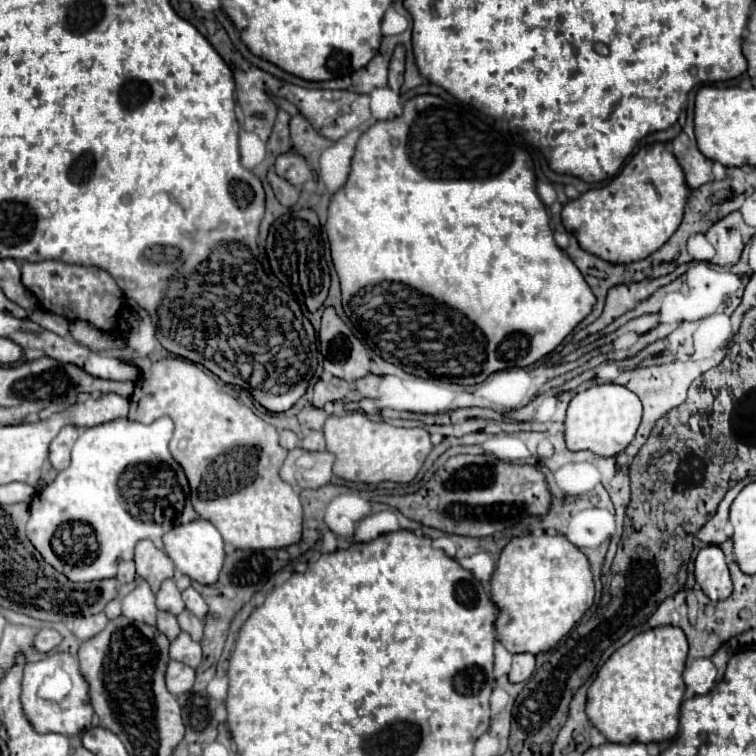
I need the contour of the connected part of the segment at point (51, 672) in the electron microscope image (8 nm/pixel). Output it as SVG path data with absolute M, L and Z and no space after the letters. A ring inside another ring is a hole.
M55 652L39 662L29 662L23 672L21 702L37 732L59 732L65 736L81 734L91 728L93 706L89 698L89 684L81 674L79 660L67 652Z

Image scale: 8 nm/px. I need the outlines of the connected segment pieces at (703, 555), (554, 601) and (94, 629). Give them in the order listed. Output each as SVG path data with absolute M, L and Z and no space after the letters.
M719 546L701 548L695 558L695 580L711 600L725 600L731 596L731 574Z
M563 534L513 538L503 548L491 576L491 598L499 606L497 640L511 654L547 652L571 632L593 604L589 560Z
M103 612L101 614L95 614L95 616L77 616L75 622L73 622L73 634L81 642L85 642L85 640L97 636L105 628L107 622L109 620L107 620L107 616Z

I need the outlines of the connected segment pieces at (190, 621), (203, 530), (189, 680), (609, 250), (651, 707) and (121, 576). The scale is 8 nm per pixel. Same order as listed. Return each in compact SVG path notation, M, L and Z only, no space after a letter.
M189 610L181 612L181 614L177 616L177 620L179 620L181 630L187 632L195 642L199 642L199 640L203 638L203 622L201 622L197 616L193 616Z
M197 518L189 524L181 524L177 528L171 528L163 536L163 544L165 544L165 552L175 562L179 572L183 572L185 576L189 576L191 580L197 580L201 584L215 584L217 582L219 572L223 568L223 560L225 560L225 550L223 550L223 538L211 522Z
M171 660L167 666L167 690L175 696L185 694L193 688L195 682L195 670L189 668L183 662L175 662Z
M655 142L643 146L607 186L569 200L561 218L581 248L613 264L627 264L647 258L669 240L683 220L687 194L689 186L677 158L663 142Z
M677 626L653 628L637 634L611 654L587 692L587 716L609 740L619 744L671 740L679 728L679 706L685 694L683 668L687 636Z
M121 562L117 580L123 584L123 582L131 582L133 578L135 578L135 562Z

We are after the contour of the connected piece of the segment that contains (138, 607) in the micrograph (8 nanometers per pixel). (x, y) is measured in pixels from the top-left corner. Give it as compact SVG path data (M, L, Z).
M141 582L133 592L129 592L123 598L123 616L129 620L137 620L137 622L155 626L157 606L155 606L155 594L151 592L149 584Z

